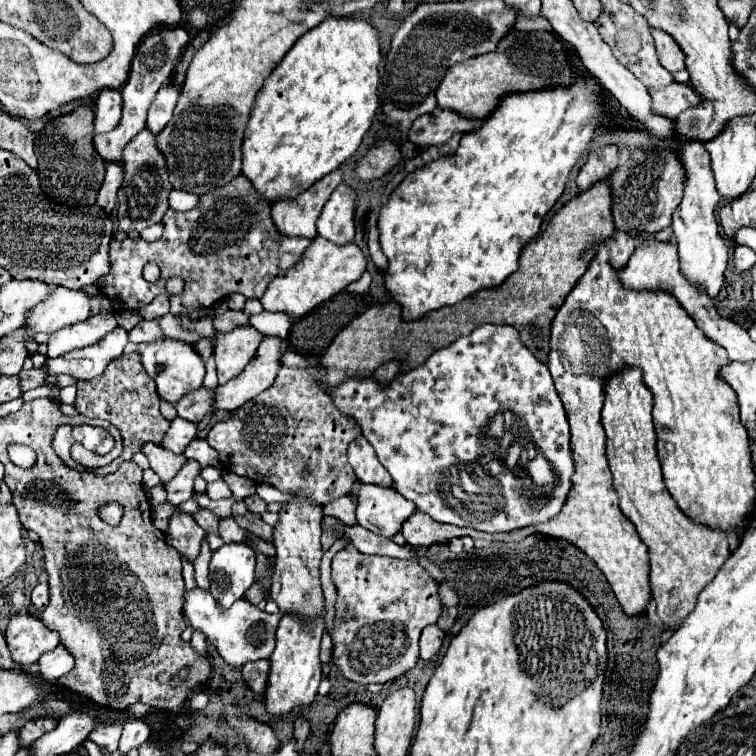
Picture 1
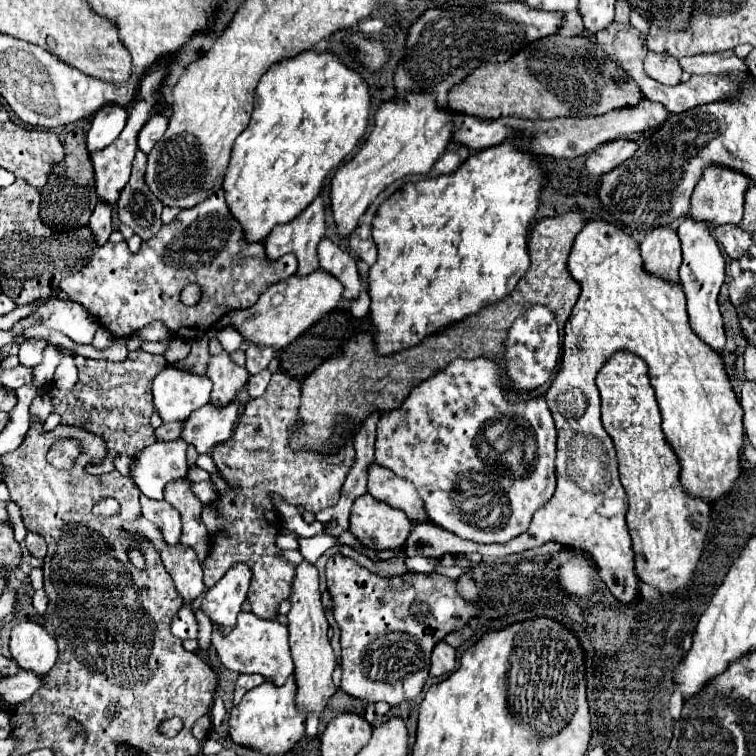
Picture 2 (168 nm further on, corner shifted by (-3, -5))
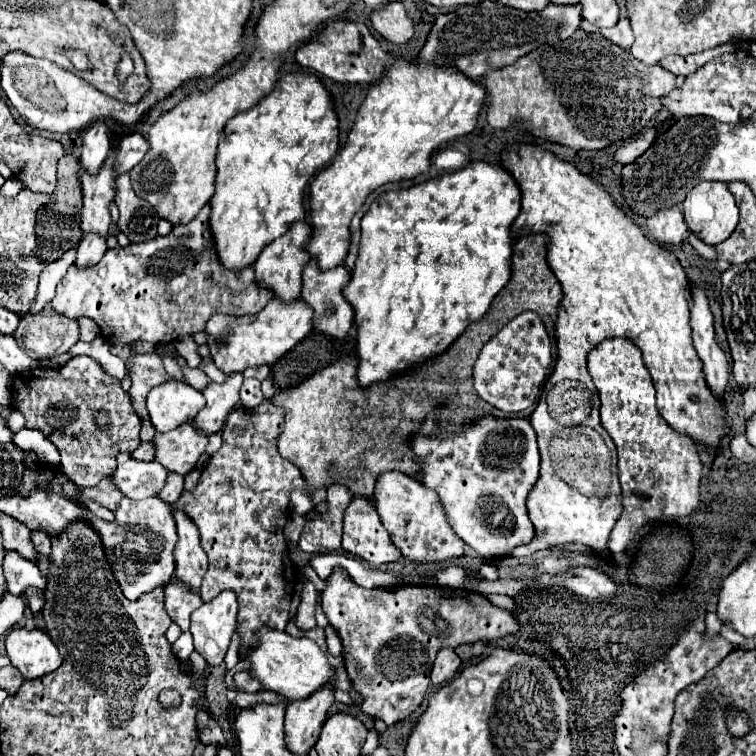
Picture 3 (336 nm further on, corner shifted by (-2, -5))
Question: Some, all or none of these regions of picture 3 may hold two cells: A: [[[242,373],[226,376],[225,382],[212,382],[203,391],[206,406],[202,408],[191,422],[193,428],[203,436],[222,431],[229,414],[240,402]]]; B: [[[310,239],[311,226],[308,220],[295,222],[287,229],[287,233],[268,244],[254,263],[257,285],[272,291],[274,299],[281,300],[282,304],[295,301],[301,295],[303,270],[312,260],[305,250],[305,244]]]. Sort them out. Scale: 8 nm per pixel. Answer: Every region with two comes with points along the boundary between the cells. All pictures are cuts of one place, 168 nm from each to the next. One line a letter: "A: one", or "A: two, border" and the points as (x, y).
A: one
B: one

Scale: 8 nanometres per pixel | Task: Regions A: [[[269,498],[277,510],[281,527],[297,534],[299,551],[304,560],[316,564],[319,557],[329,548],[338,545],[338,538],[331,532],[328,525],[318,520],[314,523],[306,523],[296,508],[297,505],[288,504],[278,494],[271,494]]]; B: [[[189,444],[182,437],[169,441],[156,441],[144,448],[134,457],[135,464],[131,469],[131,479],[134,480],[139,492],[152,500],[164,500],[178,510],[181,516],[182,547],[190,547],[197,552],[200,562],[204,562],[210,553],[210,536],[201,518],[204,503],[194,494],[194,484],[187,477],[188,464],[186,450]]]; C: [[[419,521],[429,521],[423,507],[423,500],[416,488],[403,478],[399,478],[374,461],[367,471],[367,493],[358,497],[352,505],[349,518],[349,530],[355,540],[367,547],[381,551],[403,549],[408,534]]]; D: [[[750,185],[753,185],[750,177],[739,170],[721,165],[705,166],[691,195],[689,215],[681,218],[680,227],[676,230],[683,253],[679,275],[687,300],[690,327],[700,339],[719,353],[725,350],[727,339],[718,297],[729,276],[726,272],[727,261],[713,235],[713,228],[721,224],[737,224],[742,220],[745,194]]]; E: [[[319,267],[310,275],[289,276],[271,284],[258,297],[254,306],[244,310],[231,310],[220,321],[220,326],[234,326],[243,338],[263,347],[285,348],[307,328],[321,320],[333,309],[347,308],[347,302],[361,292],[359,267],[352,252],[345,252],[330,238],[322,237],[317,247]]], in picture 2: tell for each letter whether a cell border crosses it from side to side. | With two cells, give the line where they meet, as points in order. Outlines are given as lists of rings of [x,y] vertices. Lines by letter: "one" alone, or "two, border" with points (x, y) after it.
A: two, border (330, 532), (323, 531), (310, 537), (303, 537), (301, 535), (297, 537)
B: two, border (186, 477), (182, 476), (169, 482), (162, 492), (163, 499)
C: two, border (367, 493), (369, 492), (376, 499), (401, 510), (414, 523)
D: two, border (688, 215), (696, 219), (705, 220), (712, 228)
E: two, border (319, 266), (333, 275), (342, 285), (343, 300), (338, 307)

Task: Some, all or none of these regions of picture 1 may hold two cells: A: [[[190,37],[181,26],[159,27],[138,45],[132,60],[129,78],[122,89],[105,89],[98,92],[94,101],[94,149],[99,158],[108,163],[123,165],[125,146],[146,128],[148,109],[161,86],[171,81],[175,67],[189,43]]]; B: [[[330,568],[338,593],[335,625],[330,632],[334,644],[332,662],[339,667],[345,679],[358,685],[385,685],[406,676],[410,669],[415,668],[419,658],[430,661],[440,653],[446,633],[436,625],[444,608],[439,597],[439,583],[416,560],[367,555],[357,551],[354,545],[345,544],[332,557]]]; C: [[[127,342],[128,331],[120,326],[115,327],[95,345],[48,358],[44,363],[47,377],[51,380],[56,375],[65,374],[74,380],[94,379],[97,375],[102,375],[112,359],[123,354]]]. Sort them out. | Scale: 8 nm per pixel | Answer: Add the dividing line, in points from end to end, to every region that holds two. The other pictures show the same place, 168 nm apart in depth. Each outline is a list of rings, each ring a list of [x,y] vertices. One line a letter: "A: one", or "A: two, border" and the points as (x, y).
A: two, border (120, 90), (122, 106), (121, 118), (118, 124), (112, 130), (94, 134)
B: two, border (435, 624), (429, 624), (419, 635), (420, 657)
C: one

